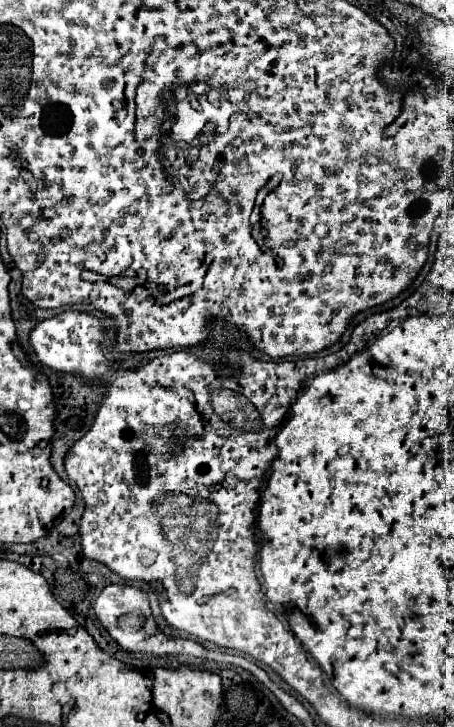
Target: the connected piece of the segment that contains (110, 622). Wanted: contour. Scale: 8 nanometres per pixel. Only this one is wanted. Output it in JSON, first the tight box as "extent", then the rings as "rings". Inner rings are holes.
{"extent":[95,584,293,710],"rings":[[[109,584],[103,588],[103,592],[99,594],[97,602],[95,602],[95,614],[99,618],[99,622],[107,628],[107,632],[121,644],[123,650],[129,650],[129,652],[145,652],[145,654],[191,654],[191,656],[199,656],[199,658],[209,658],[209,660],[217,660],[217,662],[229,662],[233,666],[239,666],[239,668],[245,668],[249,670],[253,676],[257,676],[277,698],[279,702],[289,710],[291,708],[291,702],[293,702],[293,696],[289,696],[283,688],[279,688],[271,678],[269,674],[259,668],[251,658],[247,656],[241,656],[241,654],[229,654],[229,652],[213,652],[213,650],[207,650],[203,644],[195,642],[195,640],[189,640],[189,638],[171,638],[171,636],[165,636],[163,632],[159,632],[157,628],[157,622],[153,620],[153,614],[151,614],[151,606],[149,606],[149,598],[147,594],[141,590],[141,588],[135,588],[135,586],[129,586],[129,584]]]}

